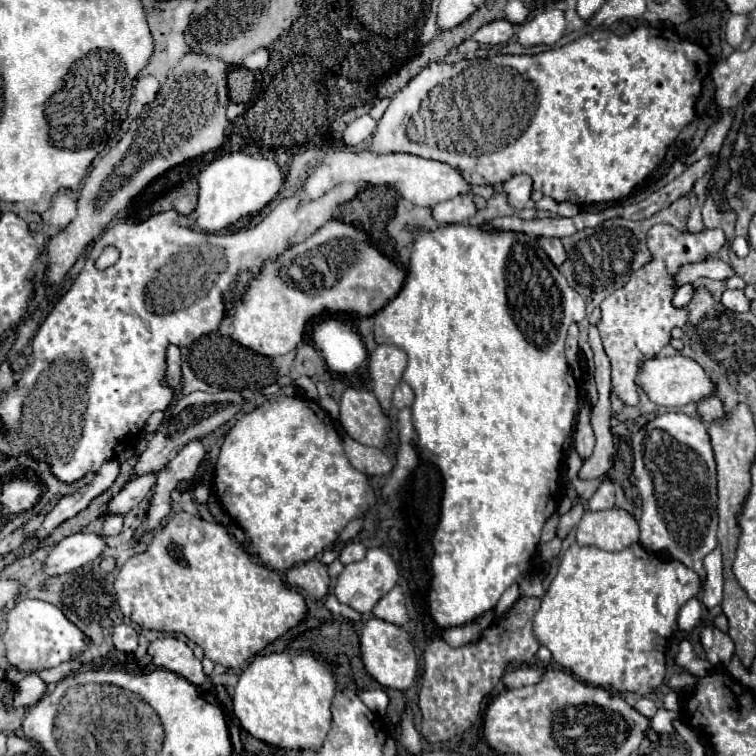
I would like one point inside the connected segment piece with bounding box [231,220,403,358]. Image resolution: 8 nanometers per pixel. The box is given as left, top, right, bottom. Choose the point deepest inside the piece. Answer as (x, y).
(338, 269)

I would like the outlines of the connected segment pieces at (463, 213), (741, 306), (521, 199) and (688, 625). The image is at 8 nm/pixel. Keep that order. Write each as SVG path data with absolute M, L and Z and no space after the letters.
M459 194L451 200L439 202L433 208L433 218L439 224L451 224L451 222L467 222L469 218L473 218L477 212L473 200L469 194Z
M725 290L721 296L721 304L733 312L747 312L749 310L749 300L743 294L743 290Z
M517 174L503 184L507 200L513 208L517 208L517 210L535 208L535 202L531 200L531 190L533 190L531 184L533 184L533 180L527 174Z
M693 598L679 612L679 628L689 632L689 630L693 630L697 626L699 620L701 620L701 604L699 604L699 600Z

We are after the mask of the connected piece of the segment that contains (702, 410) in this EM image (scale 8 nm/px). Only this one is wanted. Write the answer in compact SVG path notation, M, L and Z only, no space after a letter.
M713 394L711 398L705 398L703 402L699 402L699 416L709 424L715 418L721 418L725 414L721 400L717 398L717 394Z

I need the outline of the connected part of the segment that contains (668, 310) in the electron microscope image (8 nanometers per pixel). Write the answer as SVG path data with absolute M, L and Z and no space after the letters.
M657 224L647 234L647 246L653 254L653 260L637 270L625 288L619 288L615 294L601 302L601 322L597 324L605 352L611 360L611 390L619 396L625 406L639 404L637 392L637 374L639 364L647 358L653 358L661 352L663 346L671 340L671 330L675 326L685 326L687 310L675 310L671 298L675 294L673 274L691 262L703 262L709 254L717 254L725 244L723 230L705 230L699 234L679 232L669 224Z

